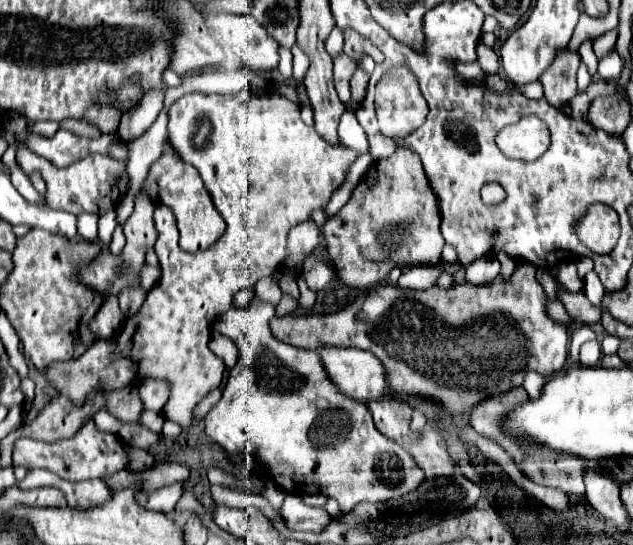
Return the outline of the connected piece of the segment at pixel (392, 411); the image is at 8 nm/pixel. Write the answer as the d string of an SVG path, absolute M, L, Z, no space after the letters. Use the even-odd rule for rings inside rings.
M386 398L368 402L368 410L374 416L374 426L390 440L398 440L398 436L406 436L410 430L412 408L402 398Z

